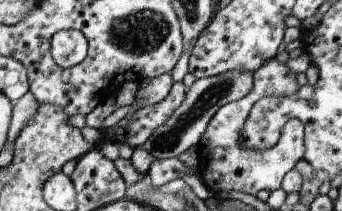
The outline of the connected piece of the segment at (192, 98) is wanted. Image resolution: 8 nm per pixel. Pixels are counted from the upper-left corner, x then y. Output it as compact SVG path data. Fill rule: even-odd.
M229 70L219 76L211 76L205 79L196 79L191 88L186 89L183 102L179 108L171 114L171 118L162 124L151 134L151 138L143 144L143 148L152 157L177 159L179 154L187 152L193 146L199 146L204 138L205 130L215 114L229 102L233 102L247 96L252 92L255 84L255 72L241 72L241 70Z

